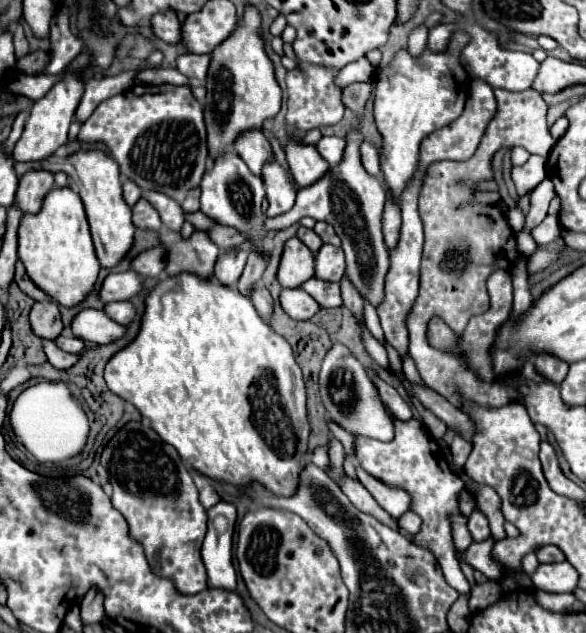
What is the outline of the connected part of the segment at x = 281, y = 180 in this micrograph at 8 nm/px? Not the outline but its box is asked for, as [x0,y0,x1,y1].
[261,155,297,217]

